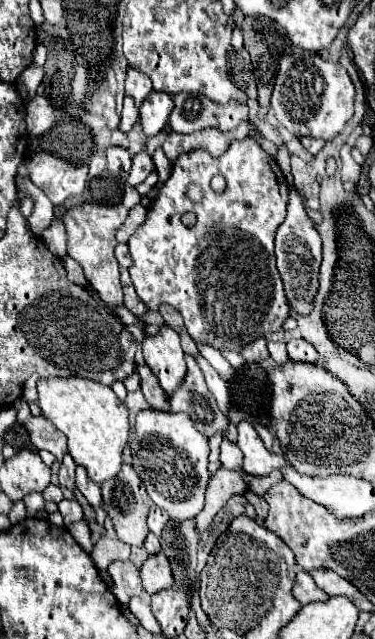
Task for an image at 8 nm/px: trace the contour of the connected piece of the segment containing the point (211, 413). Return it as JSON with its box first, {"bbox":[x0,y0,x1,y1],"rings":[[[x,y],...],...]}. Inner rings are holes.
{"bbox":[171,357,227,437],"rings":[[[187,357],[185,383],[181,383],[181,387],[171,395],[171,411],[185,411],[193,419],[195,427],[207,437],[217,431],[227,431],[227,417],[219,411],[217,401],[209,393],[203,373],[193,357]]]}

